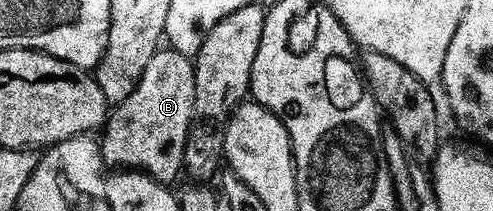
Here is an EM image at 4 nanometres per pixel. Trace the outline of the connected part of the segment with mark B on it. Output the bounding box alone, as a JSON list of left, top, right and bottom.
[101,50,195,186]

